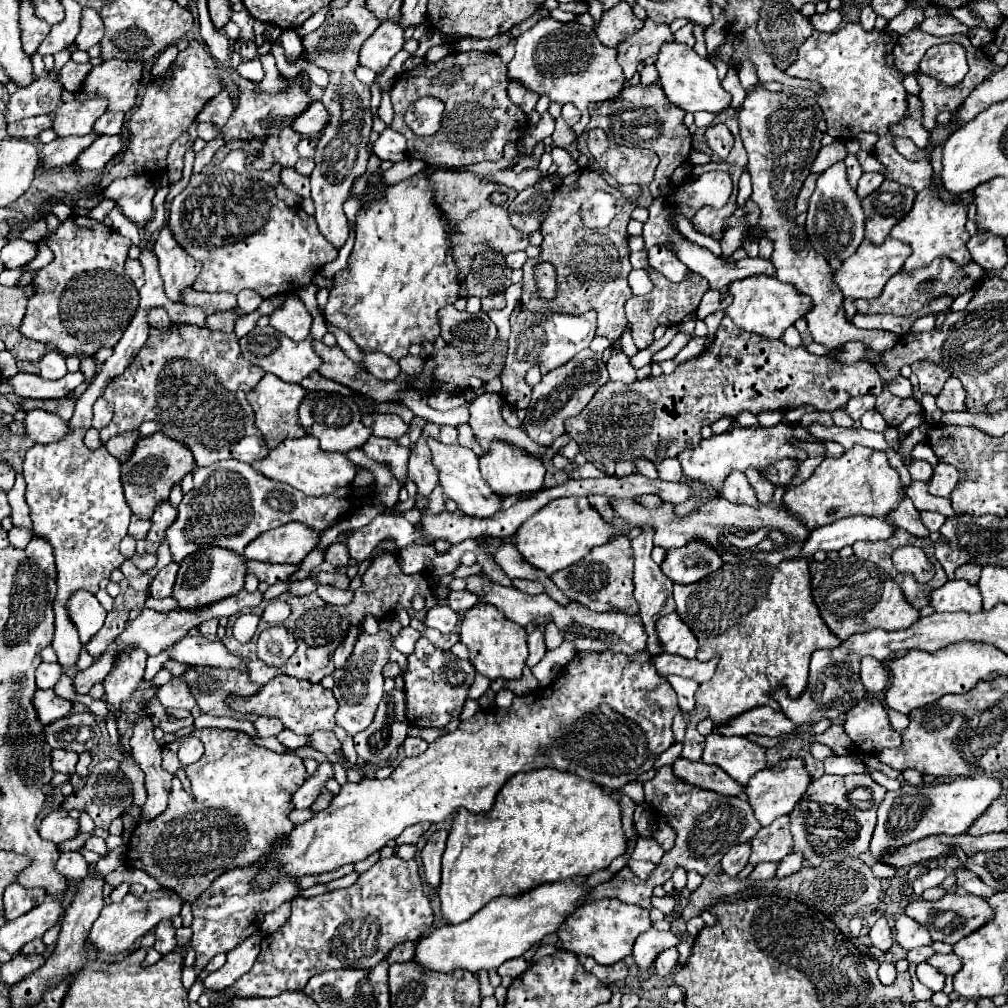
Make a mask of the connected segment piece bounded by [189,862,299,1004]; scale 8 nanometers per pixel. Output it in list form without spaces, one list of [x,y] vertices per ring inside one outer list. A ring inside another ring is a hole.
[[[257,862],[251,866],[243,866],[243,868],[233,868],[227,874],[221,874],[191,906],[193,906],[193,936],[191,936],[191,946],[195,950],[195,964],[193,970],[197,972],[197,980],[189,990],[189,1002],[197,1002],[199,996],[203,994],[205,986],[203,980],[199,978],[205,972],[205,966],[209,964],[209,960],[219,954],[219,952],[229,952],[233,950],[237,944],[241,944],[247,936],[259,932],[261,922],[265,912],[275,910],[277,906],[281,906],[283,902],[295,898],[299,894],[297,886],[295,886],[295,878],[281,878],[275,886],[271,886],[265,892],[255,892],[249,886],[249,880],[255,876],[257,870]]]

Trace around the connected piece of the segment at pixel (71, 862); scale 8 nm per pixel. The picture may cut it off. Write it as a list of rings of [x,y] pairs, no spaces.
[[[61,852],[55,870],[59,874],[63,874],[67,880],[83,880],[89,874],[89,864],[87,860],[81,856],[81,852]]]

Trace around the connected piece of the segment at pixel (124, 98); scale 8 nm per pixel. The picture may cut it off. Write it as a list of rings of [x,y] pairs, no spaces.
[[[105,60],[87,74],[83,86],[75,92],[75,98],[103,98],[107,100],[107,112],[129,112],[135,104],[141,70],[141,62]]]

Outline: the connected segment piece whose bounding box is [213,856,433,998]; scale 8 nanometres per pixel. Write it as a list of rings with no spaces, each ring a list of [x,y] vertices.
[[[389,856],[379,860],[375,866],[371,866],[367,872],[363,872],[357,882],[349,888],[341,890],[331,890],[321,896],[313,898],[303,898],[297,896],[293,900],[293,912],[289,920],[273,934],[267,934],[261,942],[261,952],[253,964],[253,968],[243,974],[233,986],[213,992],[217,998],[227,996],[227,998],[253,998],[253,996],[277,996],[285,990],[303,990],[305,984],[309,982],[311,976],[321,974],[325,970],[333,968],[363,968],[369,970],[381,960],[387,958],[389,950],[397,944],[403,942],[417,942],[421,936],[429,934],[429,928],[433,924],[433,912],[429,906],[427,896],[423,894],[421,878],[417,872],[417,862],[415,860],[401,860],[399,856]]]

